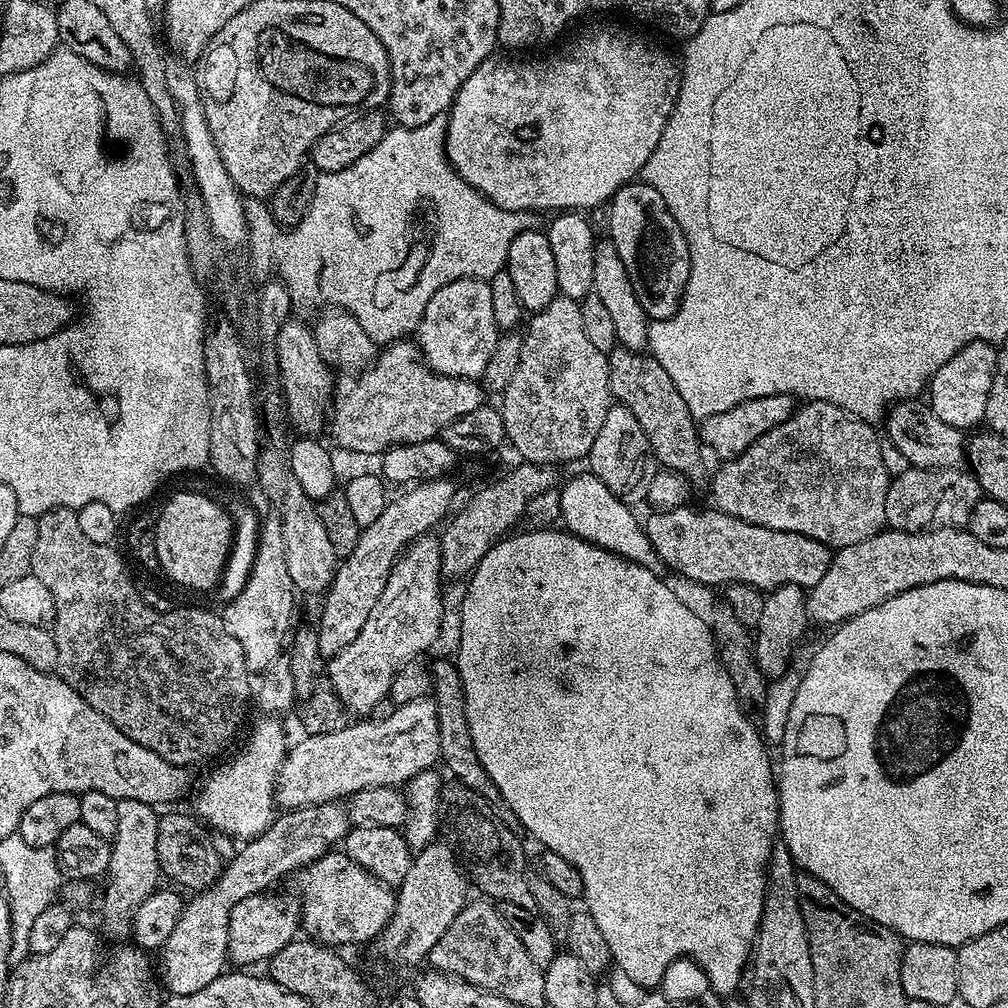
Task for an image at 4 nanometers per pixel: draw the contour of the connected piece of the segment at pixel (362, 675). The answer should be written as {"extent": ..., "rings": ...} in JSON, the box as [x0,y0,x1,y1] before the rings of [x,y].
{"extent":[326,534,444,718],"rings":[[[425,534],[418,540],[412,541],[408,545],[407,549],[401,552],[398,559],[396,559],[396,565],[392,568],[390,578],[386,582],[386,590],[382,590],[382,598],[378,598],[378,606],[374,606],[374,610],[370,610],[370,618],[366,618],[366,626],[362,626],[362,630],[358,630],[358,638],[354,638],[354,642],[350,642],[350,646],[346,646],[339,652],[337,656],[331,657],[326,664],[326,679],[334,686],[334,690],[338,694],[340,701],[344,703],[345,709],[349,713],[355,714],[357,717],[364,718],[370,710],[374,710],[374,705],[380,701],[383,696],[388,695],[390,686],[394,682],[394,678],[398,674],[398,670],[402,670],[402,666],[406,662],[417,659],[436,639],[440,636],[440,623],[444,620],[444,600],[440,597],[440,580],[442,581],[442,573],[440,570],[440,542],[435,535]]]}

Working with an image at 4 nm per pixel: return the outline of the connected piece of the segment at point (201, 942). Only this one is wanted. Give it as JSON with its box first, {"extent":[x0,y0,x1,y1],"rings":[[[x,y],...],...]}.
{"extent":[158,802,350,995],"rings":[[[340,802],[294,808],[280,815],[261,836],[247,841],[241,847],[244,849],[223,865],[223,872],[212,885],[197,891],[191,897],[193,900],[185,903],[178,926],[174,926],[170,938],[166,938],[164,947],[158,952],[158,976],[171,995],[195,994],[210,986],[214,978],[224,975],[229,963],[230,910],[234,910],[242,898],[267,893],[271,889],[268,887],[278,883],[287,872],[299,873],[333,851],[348,835],[350,827],[348,809]]]}

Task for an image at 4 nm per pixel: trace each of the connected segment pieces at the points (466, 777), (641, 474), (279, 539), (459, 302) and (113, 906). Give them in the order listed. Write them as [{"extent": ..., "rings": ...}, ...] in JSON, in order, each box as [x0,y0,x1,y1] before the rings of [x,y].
[{"extent":[430,659,505,807],"rings":[[[451,659],[431,661],[432,690],[430,698],[436,704],[438,714],[438,746],[440,747],[440,760],[448,767],[448,772],[460,784],[465,784],[472,792],[477,792],[486,803],[487,807],[505,807],[502,794],[494,786],[490,774],[478,762],[478,754],[474,750],[474,742],[470,738],[470,728],[466,722],[466,706],[464,705],[464,691],[460,681],[460,671]]]},{"extent":[586,403,658,506],"rings":[[[613,403],[598,430],[598,438],[594,438],[594,446],[590,446],[586,457],[590,472],[602,480],[610,492],[622,503],[629,506],[644,504],[648,499],[648,487],[654,478],[658,465],[656,455],[652,452],[646,434],[642,434],[642,426],[638,426],[638,418],[626,410],[626,406]]]},{"extent":[222,515,298,673],"rings":[[[279,515],[264,516],[249,580],[242,592],[222,608],[226,630],[238,638],[238,646],[242,646],[242,654],[246,654],[249,673],[264,672],[285,651],[293,627],[292,611],[296,608],[296,599],[298,593],[290,582],[290,569],[286,563],[286,538],[282,535],[282,522]]]},{"extent":[414,276,497,380],"rings":[[[471,276],[442,286],[442,290],[426,302],[426,310],[414,333],[414,343],[420,349],[420,355],[438,375],[463,380],[483,377],[497,339],[488,281],[473,280]]]},{"extent":[102,800,162,936],"rings":[[[118,800],[116,809],[118,826],[115,836],[110,841],[112,853],[106,873],[108,889],[105,892],[103,889],[102,900],[104,896],[104,924],[114,935],[120,936],[123,932],[125,935],[129,931],[129,921],[138,910],[138,906],[142,906],[142,902],[148,895],[157,891],[162,875],[156,851],[160,822],[157,809],[146,802],[133,800]]]}]

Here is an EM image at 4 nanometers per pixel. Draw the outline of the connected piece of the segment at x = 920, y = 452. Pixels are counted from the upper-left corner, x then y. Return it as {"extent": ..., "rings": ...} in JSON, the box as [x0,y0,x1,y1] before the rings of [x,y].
{"extent":[886,398,966,468],"rings":[[[913,398],[900,400],[886,413],[887,443],[893,444],[913,468],[960,468],[966,460],[966,436],[961,429],[950,426],[934,414],[931,403]]]}

